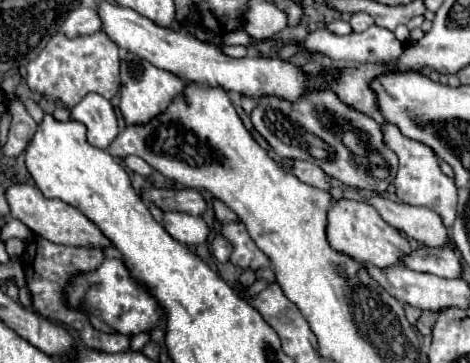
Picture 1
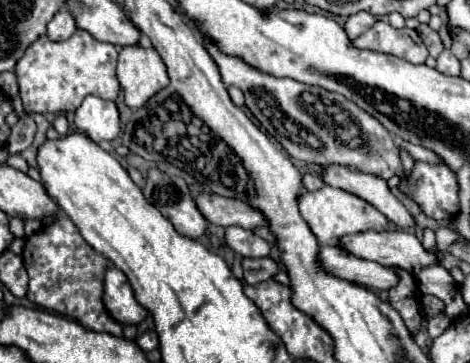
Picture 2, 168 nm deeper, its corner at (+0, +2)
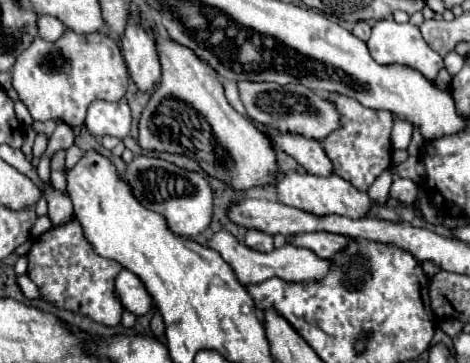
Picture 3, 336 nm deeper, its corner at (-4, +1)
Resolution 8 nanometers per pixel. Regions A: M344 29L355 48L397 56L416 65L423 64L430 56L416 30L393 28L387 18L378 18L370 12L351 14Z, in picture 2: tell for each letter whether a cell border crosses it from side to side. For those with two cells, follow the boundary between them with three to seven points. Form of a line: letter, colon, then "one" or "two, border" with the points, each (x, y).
A: two, border (378, 18), (365, 31), (350, 39)

